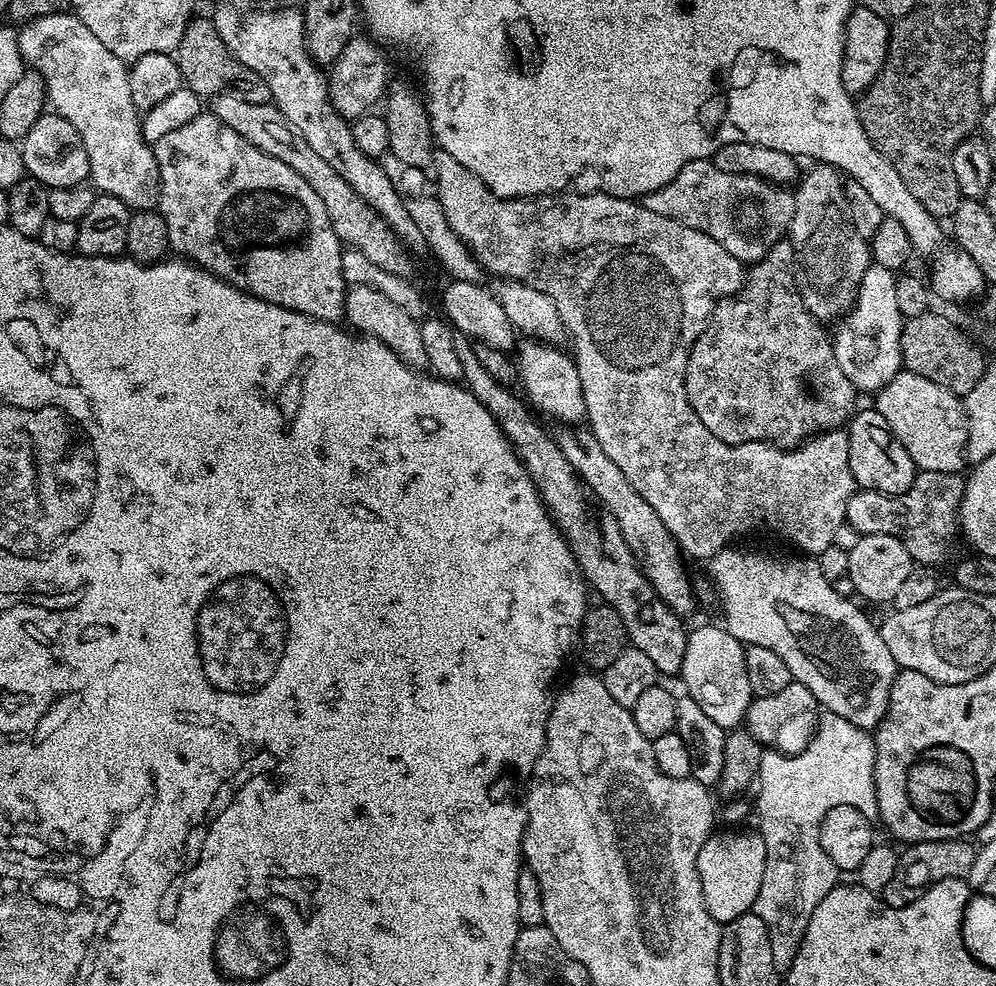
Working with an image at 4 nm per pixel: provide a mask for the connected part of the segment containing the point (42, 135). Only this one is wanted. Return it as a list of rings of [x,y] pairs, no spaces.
[[[45,111],[38,122],[30,126],[18,147],[25,173],[47,189],[78,188],[90,177],[90,158],[86,158],[86,146],[82,146],[78,130],[74,130],[74,126],[56,112]]]

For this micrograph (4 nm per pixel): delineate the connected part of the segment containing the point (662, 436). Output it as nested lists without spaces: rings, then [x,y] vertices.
[[[439,150],[432,153],[431,171],[436,172],[436,189],[434,195],[440,201],[442,214],[446,214],[446,222],[450,222],[450,230],[458,234],[464,245],[471,252],[473,259],[477,260],[485,273],[493,272],[504,280],[517,280],[534,290],[542,290],[546,298],[556,303],[556,309],[564,323],[565,333],[572,336],[573,344],[570,347],[571,355],[576,361],[576,369],[582,378],[582,398],[586,398],[586,424],[598,438],[602,450],[618,465],[618,470],[626,474],[630,486],[654,506],[654,514],[662,518],[666,530],[676,543],[680,545],[681,553],[685,557],[693,556],[696,560],[711,561],[712,557],[719,554],[723,548],[729,547],[739,536],[748,536],[751,532],[773,532],[784,540],[793,544],[793,549],[804,554],[818,554],[835,543],[835,535],[839,527],[846,524],[846,502],[850,502],[853,492],[857,491],[858,485],[854,474],[850,470],[850,446],[848,445],[848,433],[844,430],[829,430],[821,432],[798,444],[794,448],[778,448],[774,444],[766,444],[763,440],[758,442],[746,442],[745,444],[727,444],[722,442],[698,418],[698,414],[690,406],[686,394],[686,362],[692,349],[692,343],[704,332],[712,312],[721,300],[727,300],[729,296],[735,296],[746,283],[745,265],[734,254],[730,254],[710,234],[702,234],[702,230],[694,230],[690,226],[682,226],[682,222],[674,222],[674,218],[666,218],[662,214],[654,214],[654,210],[646,210],[643,202],[637,202],[632,198],[623,196],[610,196],[603,190],[595,190],[589,196],[579,196],[576,190],[568,190],[563,194],[551,196],[523,196],[513,200],[504,200],[501,196],[495,196],[493,192],[458,158],[450,158],[450,154]]]

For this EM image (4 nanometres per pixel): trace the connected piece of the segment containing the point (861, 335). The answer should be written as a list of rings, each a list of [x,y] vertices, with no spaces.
[[[869,263],[866,274],[862,274],[856,300],[846,315],[835,325],[834,354],[842,374],[861,393],[875,394],[902,371],[902,330],[906,317],[898,310],[898,293],[894,290],[897,273],[886,270],[886,266]]]

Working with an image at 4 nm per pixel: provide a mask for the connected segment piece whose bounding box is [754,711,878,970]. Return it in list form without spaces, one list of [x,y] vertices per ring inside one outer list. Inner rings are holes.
[[[825,711],[823,715],[816,724],[816,737],[797,756],[764,755],[758,777],[760,793],[756,796],[756,804],[754,800],[755,811],[756,808],[760,811],[758,832],[763,836],[766,848],[765,874],[762,875],[754,911],[758,918],[762,918],[762,922],[766,922],[770,946],[774,950],[774,962],[781,970],[788,969],[794,962],[800,943],[804,941],[810,914],[814,914],[818,902],[822,902],[822,898],[826,898],[826,894],[830,894],[830,890],[838,883],[838,869],[834,862],[830,862],[826,850],[822,850],[820,841],[820,823],[826,810],[834,810],[834,806],[854,806],[869,814],[875,814],[878,810],[874,790],[875,739],[865,729],[854,726],[850,718],[842,718],[842,714]]]

